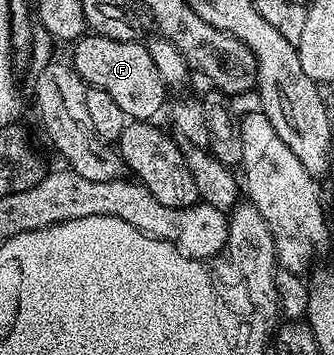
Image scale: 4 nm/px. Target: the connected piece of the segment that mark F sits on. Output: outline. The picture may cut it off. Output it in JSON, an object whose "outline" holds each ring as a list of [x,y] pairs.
{"outline":[[[90,32],[73,43],[72,50],[74,71],[81,76],[87,87],[106,92],[116,104],[116,108],[125,112],[127,119],[153,119],[153,114],[160,113],[162,105],[167,105],[166,82],[156,70],[148,46],[141,41],[112,40]]]}

